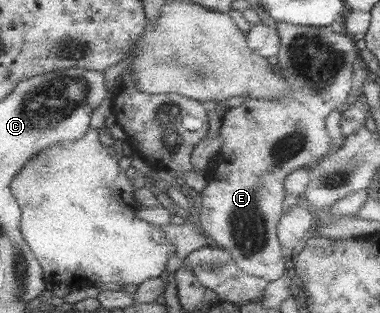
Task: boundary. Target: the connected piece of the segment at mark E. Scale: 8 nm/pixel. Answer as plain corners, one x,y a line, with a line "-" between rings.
277,23
281,36
281,51
278,54
277,71
287,77
291,83
289,94
279,100
260,100
245,98
233,103
224,115
221,128
224,144
218,152
219,160
228,164
226,176
215,174
215,182
208,181
201,192
203,207
201,210
201,228
213,240
217,248
226,249
233,254
237,265
248,274
265,278
274,282
284,276
286,271
287,250
278,240
278,222
283,217
284,200
287,190
285,182
295,170
318,164
324,156
331,154
335,148
332,138
326,131
326,116
332,110
339,110
344,106
350,92
354,90
354,60
358,56
355,40
346,33
333,32
330,27
311,27

